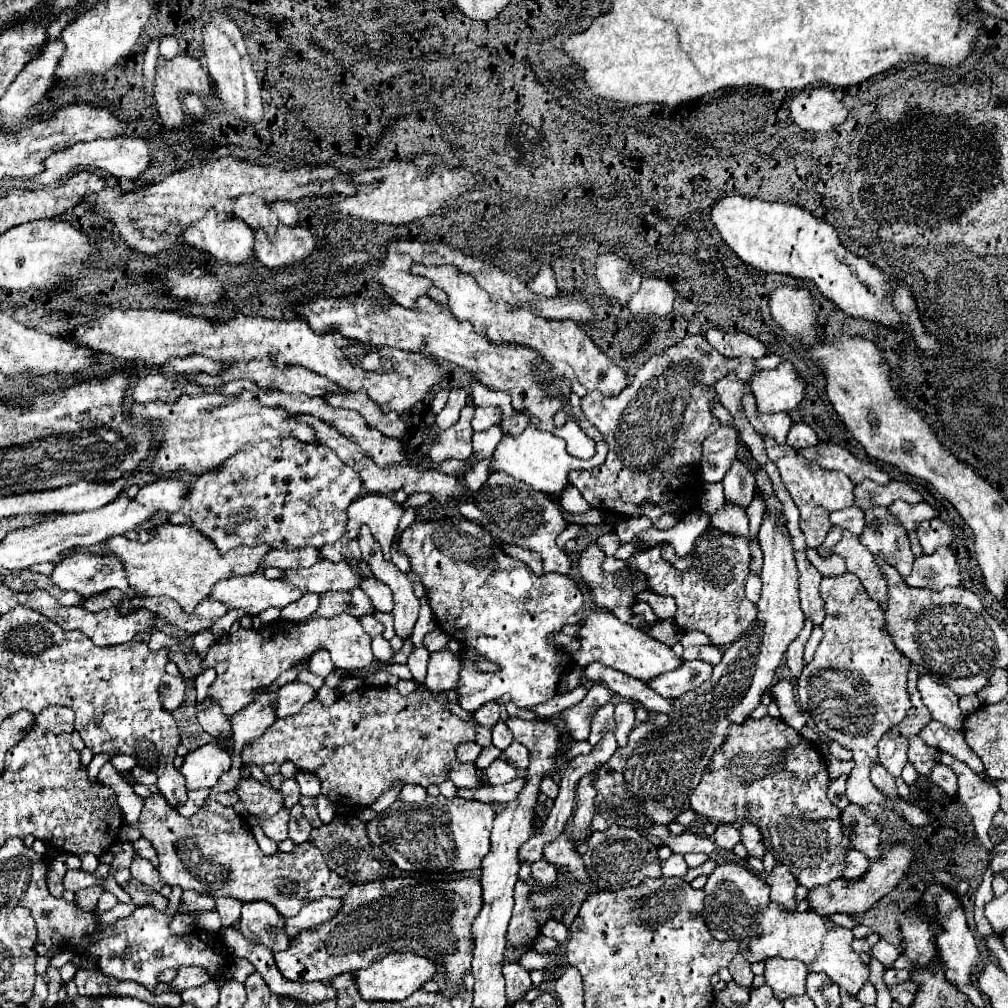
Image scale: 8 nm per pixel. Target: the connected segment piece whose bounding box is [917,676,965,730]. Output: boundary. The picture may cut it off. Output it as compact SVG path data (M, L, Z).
M919 676L917 688L919 688L921 700L929 708L933 720L937 720L953 730L961 730L965 716L957 704L959 698L955 696L955 692L951 692L949 688L943 688L943 684L937 684L937 680L933 680L931 676Z

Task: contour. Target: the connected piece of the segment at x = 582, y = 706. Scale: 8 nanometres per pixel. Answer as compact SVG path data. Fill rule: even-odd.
M595 684L579 704L561 712L561 718L565 720L565 730L575 740L587 740L591 732L591 718L601 706L609 702L611 702L611 692L605 686Z

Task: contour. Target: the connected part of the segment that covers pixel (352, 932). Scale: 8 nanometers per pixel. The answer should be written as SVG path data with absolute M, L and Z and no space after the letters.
M471 874L457 880L435 880L435 882L429 880L421 882L409 876L381 878L373 882L353 884L349 892L341 898L341 902L343 906L333 920L319 924L311 930L303 930L299 934L299 940L295 940L295 944L291 944L289 950L275 954L277 968L287 980L295 980L295 982L331 980L339 974L367 968L369 964L385 958L391 952L413 952L433 960L443 968L445 984L453 988L459 988L465 976L471 972L471 960L473 960L471 924L483 906L483 890L479 878Z

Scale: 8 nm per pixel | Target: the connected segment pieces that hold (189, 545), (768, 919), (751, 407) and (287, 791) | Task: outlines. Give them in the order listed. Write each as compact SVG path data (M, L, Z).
M165 522L147 542L129 540L125 536L111 536L103 542L101 558L119 558L127 574L129 586L137 594L145 596L167 596L175 600L183 612L191 614L193 608L207 598L207 592L215 580L257 572L261 558L271 550L267 544L261 546L239 546L227 554L219 554L215 542L201 534L191 524L171 525Z
M721 864L707 878L703 920L713 938L737 940L743 956L749 962L761 962L773 956L797 958L807 964L809 972L827 974L839 988L847 990L851 996L857 996L859 988L869 978L867 962L863 962L861 956L851 948L851 930L833 924L813 910L803 914L783 912L779 904L771 902L769 884L741 864Z
M751 394L743 398L743 408L755 432L759 432L761 436L771 436L781 446L787 444L787 434L791 428L791 418L787 414L783 412L781 414L759 414L755 410L755 398Z
M295 778L291 780L283 780L279 792L283 794L283 800L285 800L285 808L291 808L299 802L299 784Z

